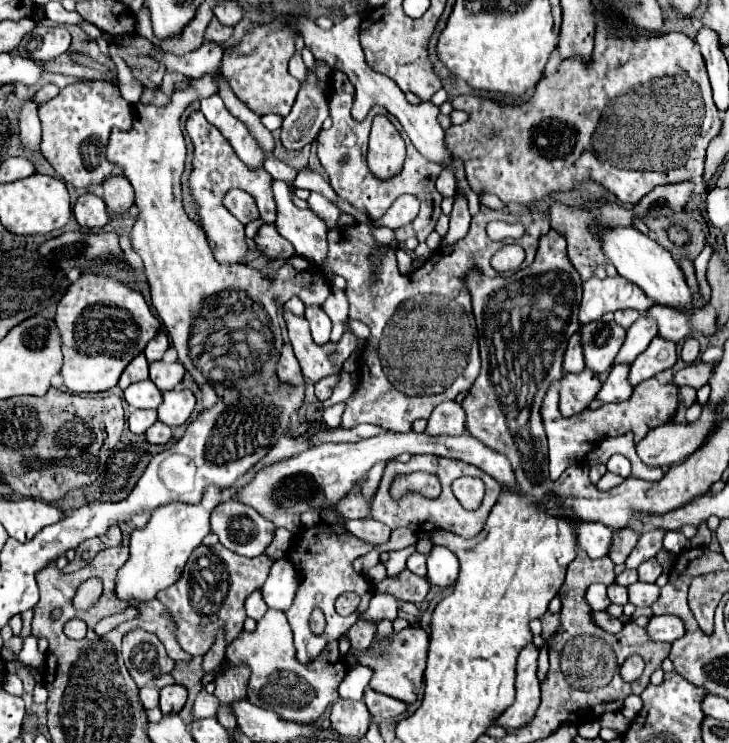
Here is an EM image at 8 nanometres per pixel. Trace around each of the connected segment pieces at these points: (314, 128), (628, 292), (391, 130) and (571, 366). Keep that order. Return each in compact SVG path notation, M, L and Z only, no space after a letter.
M313 67L301 83L297 101L281 125L281 143L285 149L303 149L311 145L321 131L323 121L329 117L325 83L317 79Z
M591 277L583 283L583 299L579 309L579 321L581 325L587 325L591 321L599 321L601 315L607 311L617 309L637 309L639 313L645 313L649 307L653 307L653 299L643 295L643 291L629 283L625 277L613 277L613 279L597 279Z
M377 115L373 119L367 155L371 173L375 173L379 179L389 179L397 171L401 171L403 161L405 161L405 143L399 131L387 119L387 115Z
M575 333L569 339L565 359L563 359L563 371L565 373L581 373L585 369L585 359L581 351L581 333Z

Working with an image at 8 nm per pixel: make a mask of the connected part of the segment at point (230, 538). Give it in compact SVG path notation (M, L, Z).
M231 499L215 507L211 531L229 551L243 557L257 557L263 555L273 541L275 525L261 517L253 507Z

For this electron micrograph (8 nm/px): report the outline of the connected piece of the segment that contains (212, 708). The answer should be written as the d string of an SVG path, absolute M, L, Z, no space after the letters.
M205 689L197 695L195 699L195 705L193 705L193 717L199 719L199 717L213 717L215 711L217 711L219 703L217 703L217 697L215 695L209 695Z

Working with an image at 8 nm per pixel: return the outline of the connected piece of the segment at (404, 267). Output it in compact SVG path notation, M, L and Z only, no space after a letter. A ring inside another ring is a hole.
M396 249L398 269L401 274L407 275L412 272L412 259L403 249Z

